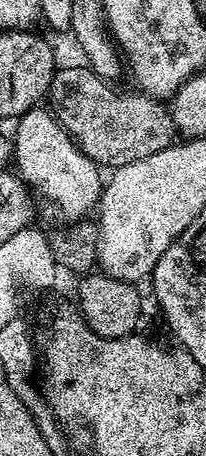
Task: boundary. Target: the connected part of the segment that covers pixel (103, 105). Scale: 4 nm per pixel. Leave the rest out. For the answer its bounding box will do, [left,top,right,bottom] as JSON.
[47,64,175,171]

